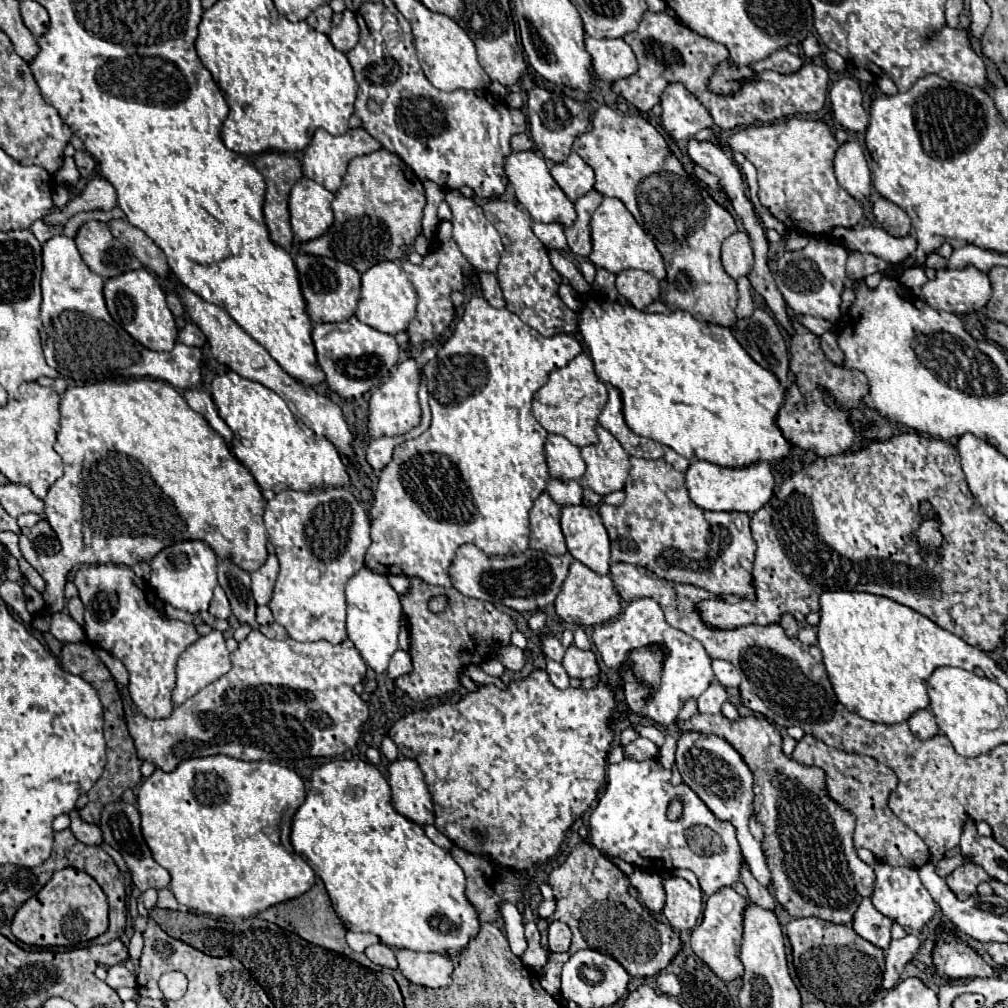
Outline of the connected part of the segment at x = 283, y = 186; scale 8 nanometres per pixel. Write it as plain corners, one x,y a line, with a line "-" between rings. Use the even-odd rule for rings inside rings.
272,151
260,154
256,158
254,166
264,176
266,186
268,186
268,190
266,190
266,202
264,202
264,222
268,226
270,240
274,244
282,246
284,250
290,250
294,236
292,236
292,228
290,228
290,220
288,220
288,194
290,194
290,188
296,184
296,180
302,178
302,164
293,155

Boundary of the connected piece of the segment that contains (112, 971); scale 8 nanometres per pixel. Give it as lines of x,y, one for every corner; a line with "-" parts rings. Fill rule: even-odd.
116,964
108,968
108,976
106,976
106,984
114,990
122,988
122,986
136,986
136,976
134,972
130,972
126,966

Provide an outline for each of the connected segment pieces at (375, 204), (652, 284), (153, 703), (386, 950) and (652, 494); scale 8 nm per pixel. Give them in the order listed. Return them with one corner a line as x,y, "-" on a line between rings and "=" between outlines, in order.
380,148
350,162
348,172
342,178
342,186
332,202
336,220
328,228
328,232
310,242
296,244
290,254
294,256
296,252
304,252
312,256
342,260
362,274
378,262
398,260
408,254
414,238
422,230
424,206
426,194
418,176
406,166
406,162
398,154
=
622,270
616,274
616,288
618,294
624,296
634,308
642,310
650,302
654,302
660,296
660,284
658,280
644,272
644,270
=
104,564
80,568
74,576
84,602
84,632
92,648
102,648
116,656
130,672
130,696
146,718
166,718
172,714
172,690
176,686
176,662
200,634
194,624
162,616
156,608
156,592
130,568
=
382,942
366,948
364,954
366,954
374,964
378,964
378,966
384,966
384,968
396,968
396,966
398,966
398,964
396,964
396,954
394,954
394,950
392,950
390,946
382,944
=
632,458
630,476
626,480
626,500
622,506
600,504
598,512
608,530
612,544
612,562
626,562
652,570
658,578
682,584
700,586
718,596
738,596
756,600
756,586
752,578
752,562
756,542
750,530
750,516
746,512
708,512
698,508
686,492
684,474
660,460

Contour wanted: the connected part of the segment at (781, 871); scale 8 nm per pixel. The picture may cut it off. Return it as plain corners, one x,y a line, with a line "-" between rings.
694,714
686,722
678,722
680,730
694,730
702,734
716,734
722,736
732,748
742,756
754,776
754,818
764,828
764,854
768,868
772,872
772,888
776,900
784,906
784,910
794,918
816,916
834,924
848,924
852,922
854,908
858,908
858,900
862,896
870,896
874,890
876,874
874,870
862,862
856,854
852,832
854,832
854,814
840,806
836,800
830,798
826,788
826,772
818,766
804,766
792,760
788,754
782,752
782,736
780,730
768,722
764,716
740,716
738,720
728,720
726,716
712,716
712,714

